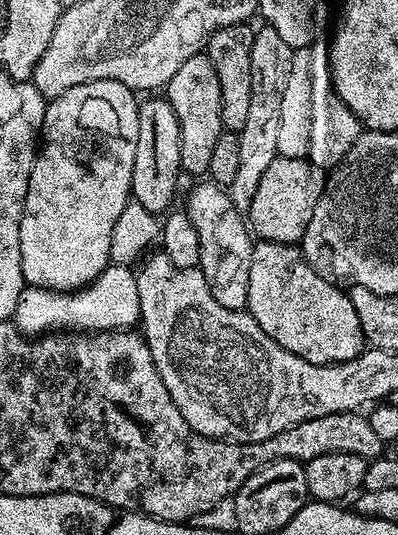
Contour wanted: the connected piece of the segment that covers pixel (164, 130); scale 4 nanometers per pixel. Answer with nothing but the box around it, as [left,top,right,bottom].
[131,98,181,214]

